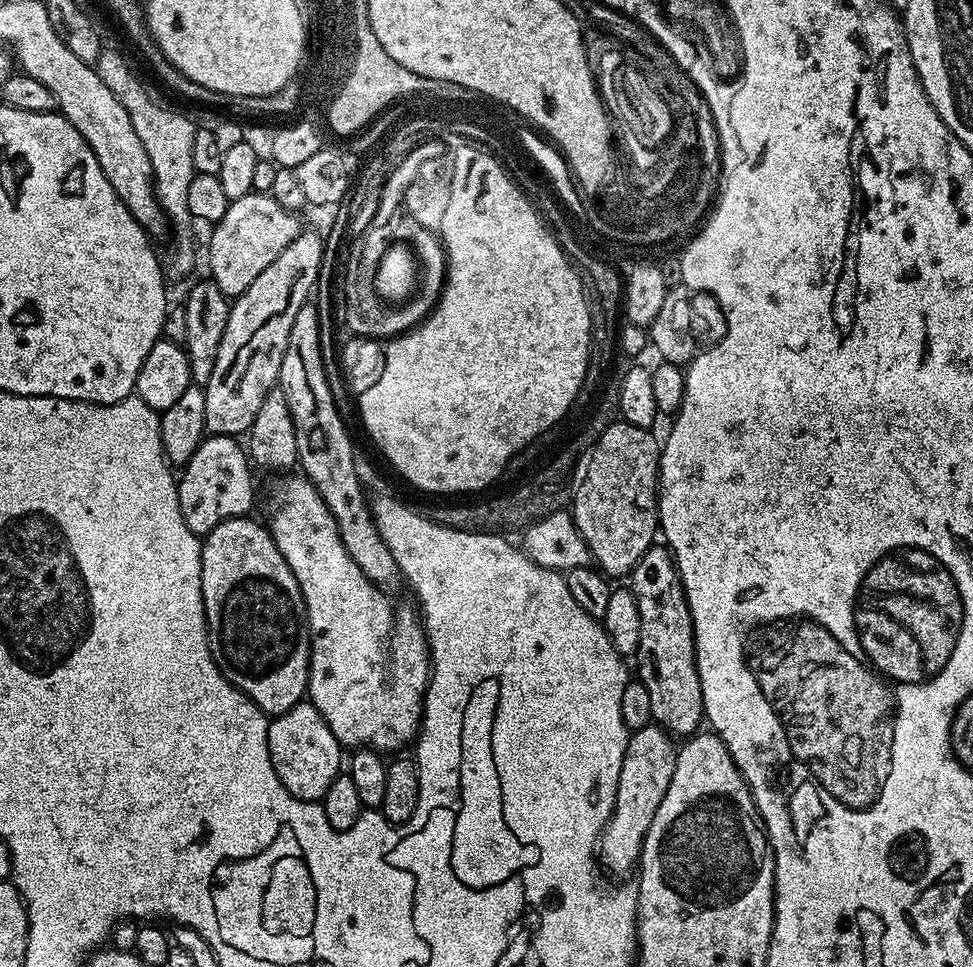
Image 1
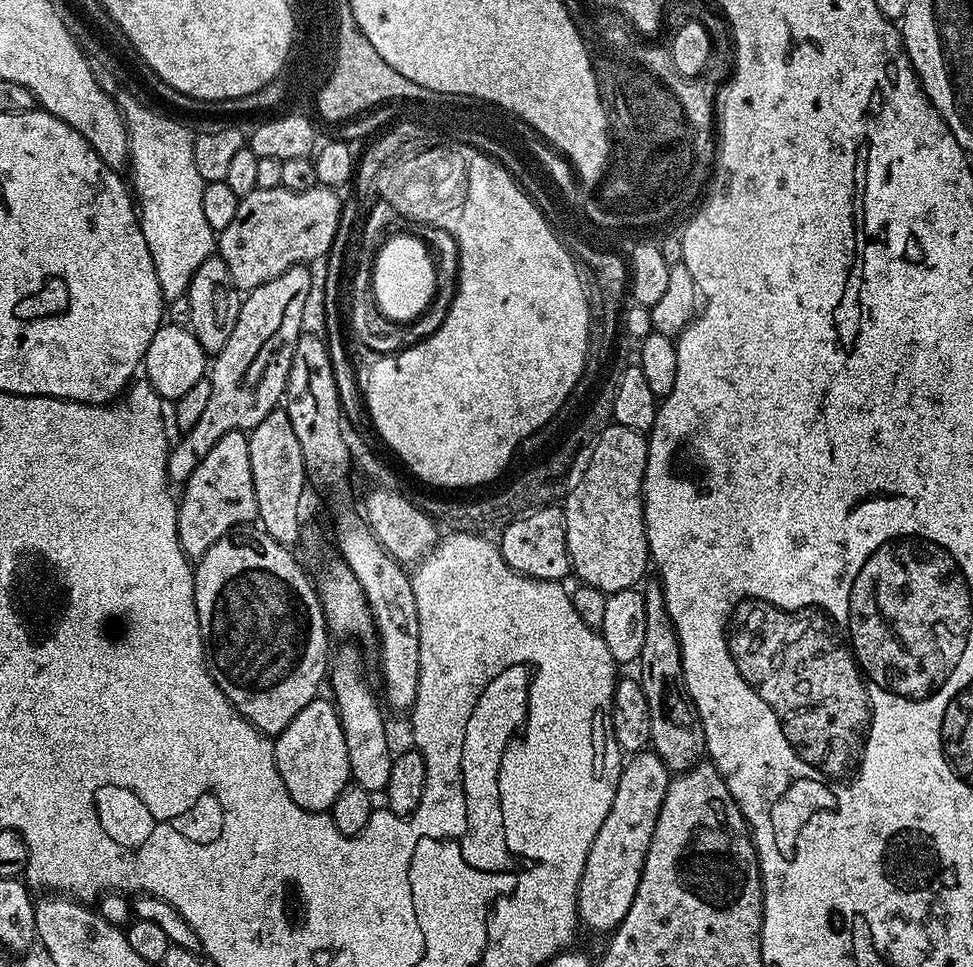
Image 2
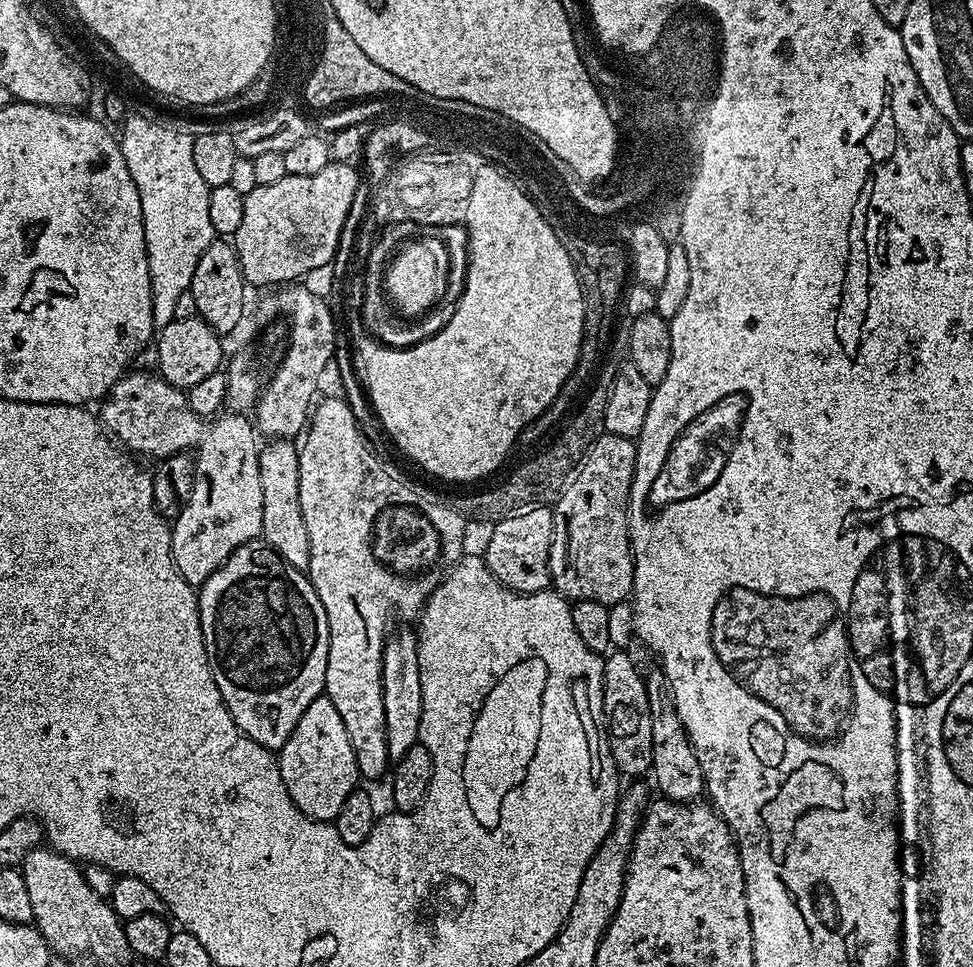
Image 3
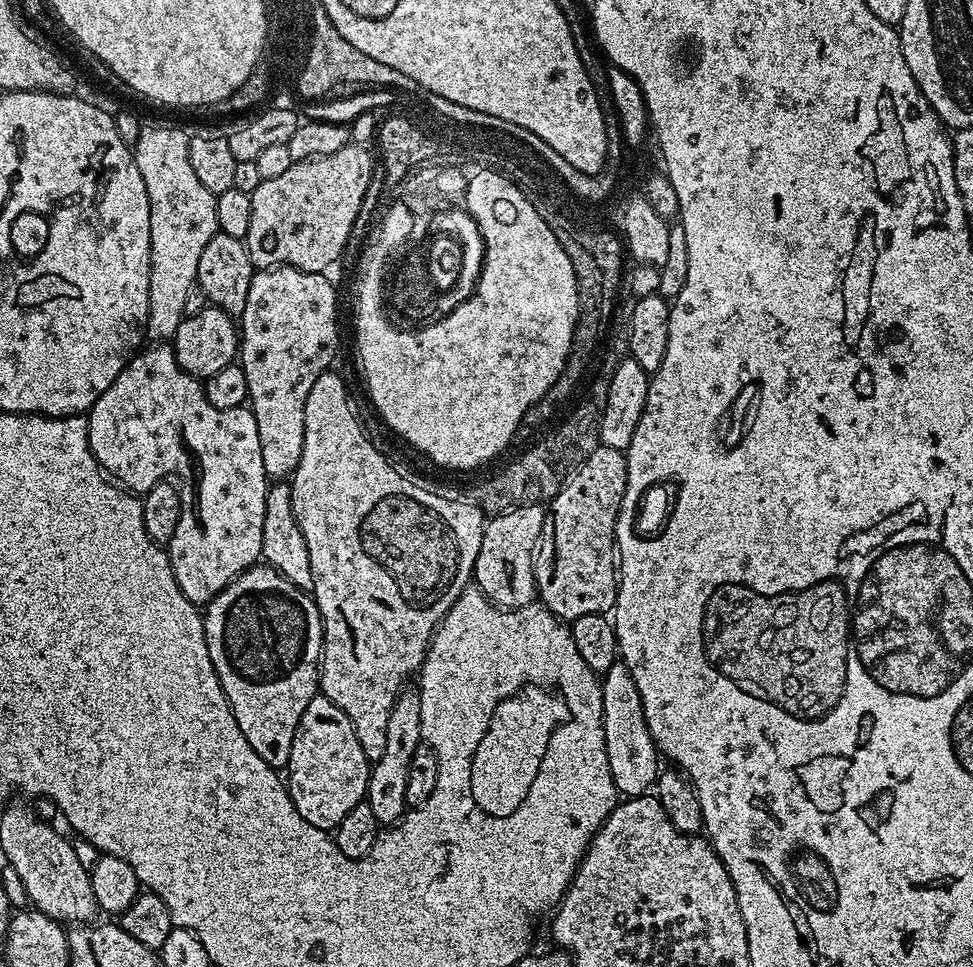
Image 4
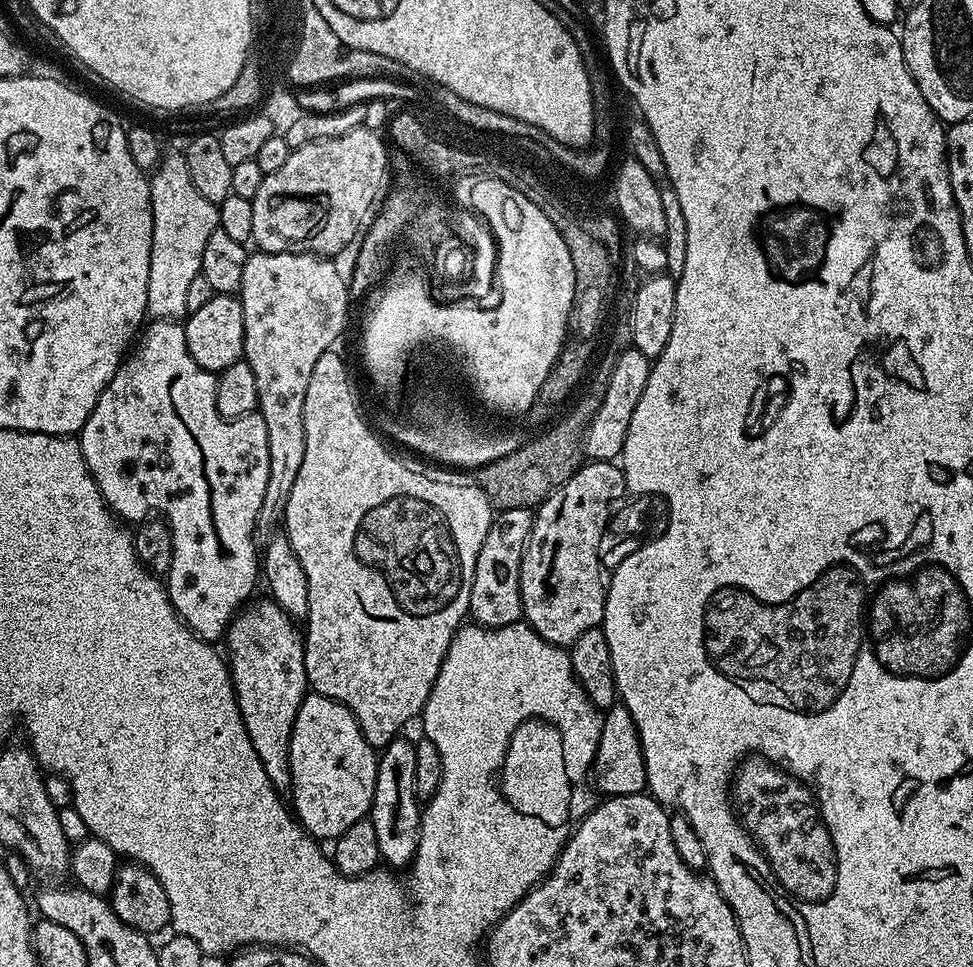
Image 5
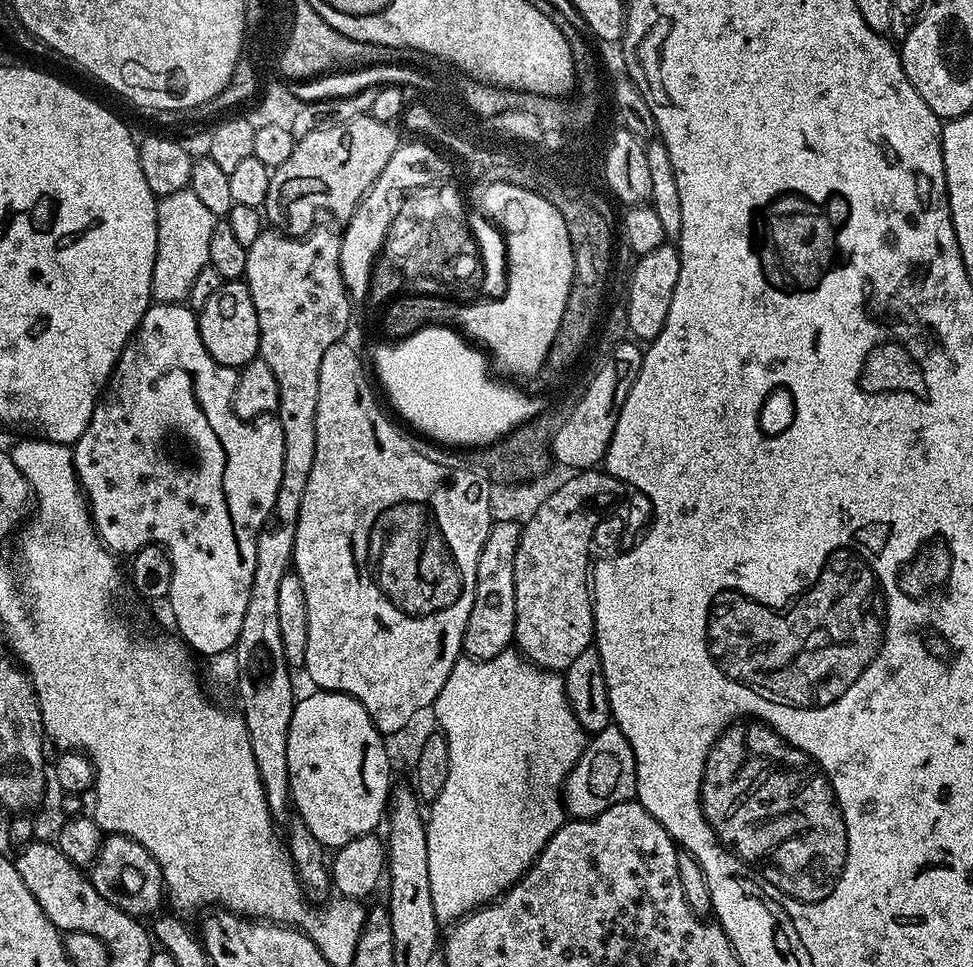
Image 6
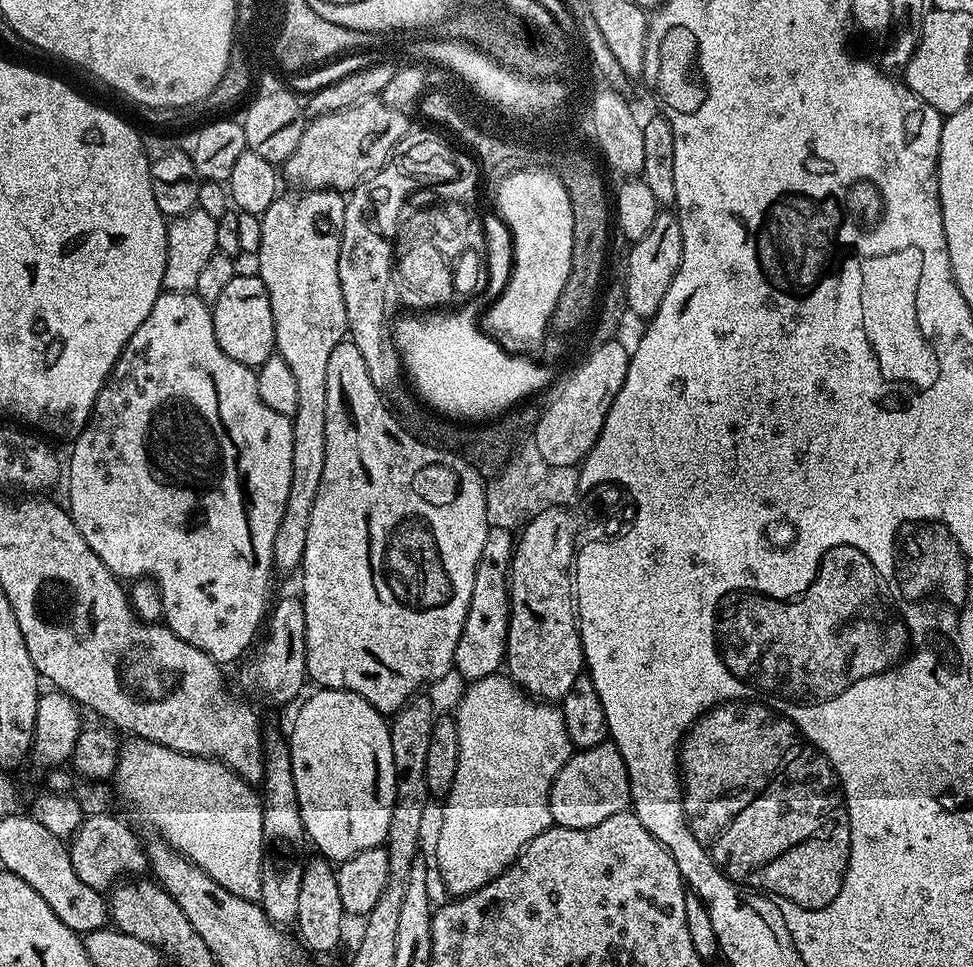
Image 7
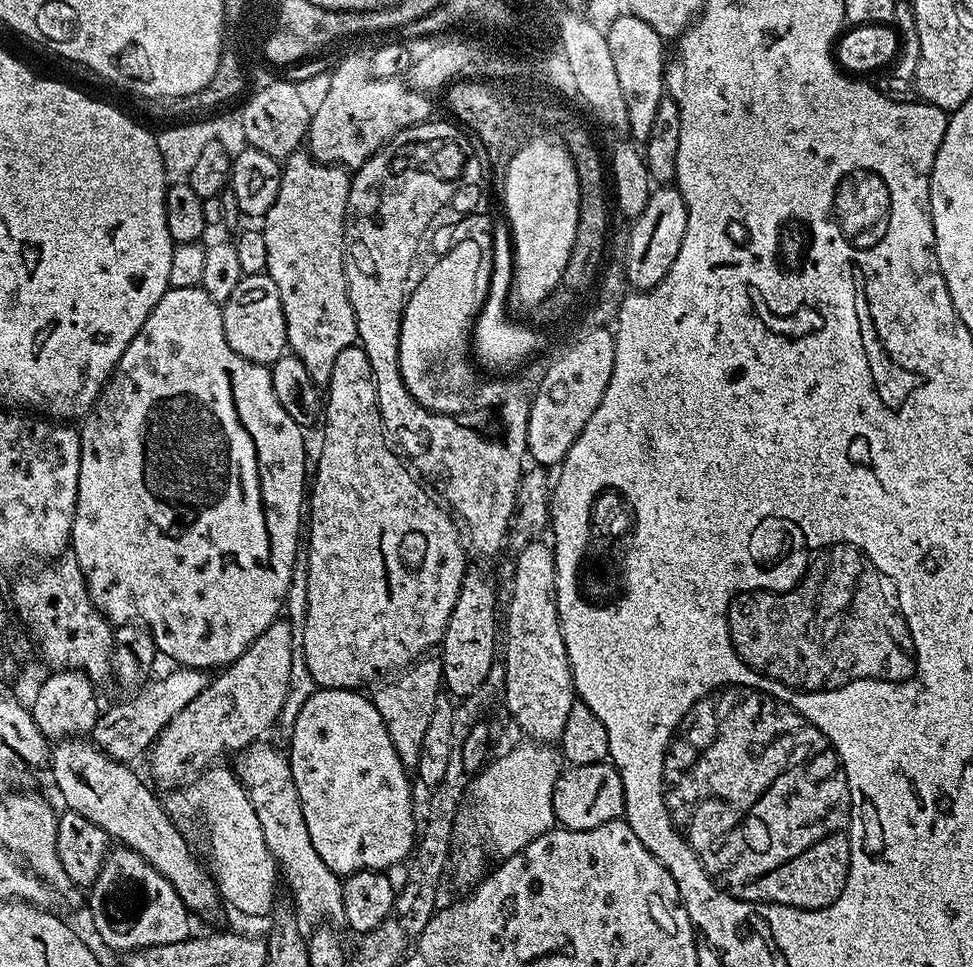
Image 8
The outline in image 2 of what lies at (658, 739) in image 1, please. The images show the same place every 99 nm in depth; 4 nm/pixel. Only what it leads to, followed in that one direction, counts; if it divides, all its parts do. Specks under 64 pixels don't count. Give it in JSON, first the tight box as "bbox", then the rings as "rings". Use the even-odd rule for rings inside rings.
{"bbox":[576,750,669,933],"rings":[[[651,750],[629,755],[621,767],[612,809],[586,854],[586,866],[576,895],[579,923],[583,927],[585,924],[590,931],[611,933],[626,918],[634,894],[638,894],[638,882],[654,838],[654,826],[658,826],[658,814],[666,798],[669,779],[668,767]]]}

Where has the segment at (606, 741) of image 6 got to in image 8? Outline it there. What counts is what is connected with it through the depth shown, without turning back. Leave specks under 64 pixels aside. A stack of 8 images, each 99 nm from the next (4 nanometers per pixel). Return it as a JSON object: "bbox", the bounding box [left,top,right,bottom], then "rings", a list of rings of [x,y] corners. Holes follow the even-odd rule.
{"bbox":[552,762,624,830],"rings":[[[611,762],[603,764],[591,764],[590,766],[568,766],[561,771],[554,786],[554,798],[552,799],[556,824],[570,830],[594,830],[594,826],[602,826],[611,820],[619,820],[624,815],[624,791],[622,790],[622,778],[618,770]]]}

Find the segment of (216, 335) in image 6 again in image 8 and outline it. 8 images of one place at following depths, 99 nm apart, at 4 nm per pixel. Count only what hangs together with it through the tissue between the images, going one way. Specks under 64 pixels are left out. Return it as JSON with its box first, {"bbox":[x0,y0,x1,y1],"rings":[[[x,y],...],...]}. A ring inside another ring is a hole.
{"bbox":[220,271,288,366],"rings":[[[267,271],[243,276],[230,293],[230,298],[226,298],[220,313],[226,342],[230,342],[230,350],[234,350],[234,354],[242,354],[242,358],[265,366],[271,366],[278,357],[285,355],[288,348],[286,314],[282,310],[278,286],[274,286]]]}

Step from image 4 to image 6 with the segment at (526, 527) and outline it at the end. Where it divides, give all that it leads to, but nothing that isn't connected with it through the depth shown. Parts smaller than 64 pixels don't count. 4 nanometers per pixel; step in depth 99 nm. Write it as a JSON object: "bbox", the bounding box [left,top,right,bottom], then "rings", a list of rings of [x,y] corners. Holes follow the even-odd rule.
{"bbox":[464,521,521,660],"rings":[[[495,521],[486,534],[482,554],[478,558],[478,574],[474,590],[474,606],[464,631],[465,657],[489,660],[509,651],[516,635],[516,599],[514,598],[514,558],[518,554],[521,525],[514,521]]]}

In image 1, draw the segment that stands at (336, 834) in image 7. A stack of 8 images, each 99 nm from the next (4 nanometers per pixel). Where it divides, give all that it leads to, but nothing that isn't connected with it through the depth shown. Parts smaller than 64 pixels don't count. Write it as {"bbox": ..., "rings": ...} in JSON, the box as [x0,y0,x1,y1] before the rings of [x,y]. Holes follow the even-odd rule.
{"bbox":[268,702,342,801],"rings":[[[310,702],[296,704],[280,716],[271,717],[268,725],[270,762],[286,790],[299,800],[323,801],[330,782],[341,775],[340,752],[342,746],[334,738],[334,730],[326,726],[326,718]]]}

